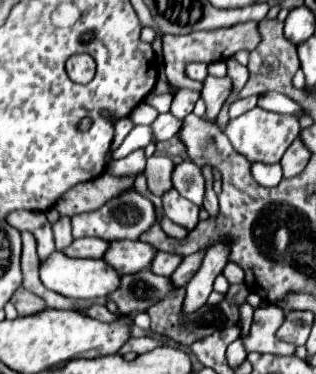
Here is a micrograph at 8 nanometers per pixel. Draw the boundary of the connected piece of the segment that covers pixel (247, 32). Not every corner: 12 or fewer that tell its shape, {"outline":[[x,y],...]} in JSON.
{"outline":[[258,22],[164,34],[172,86],[202,92],[186,76],[192,62],[228,60],[260,42]]}

